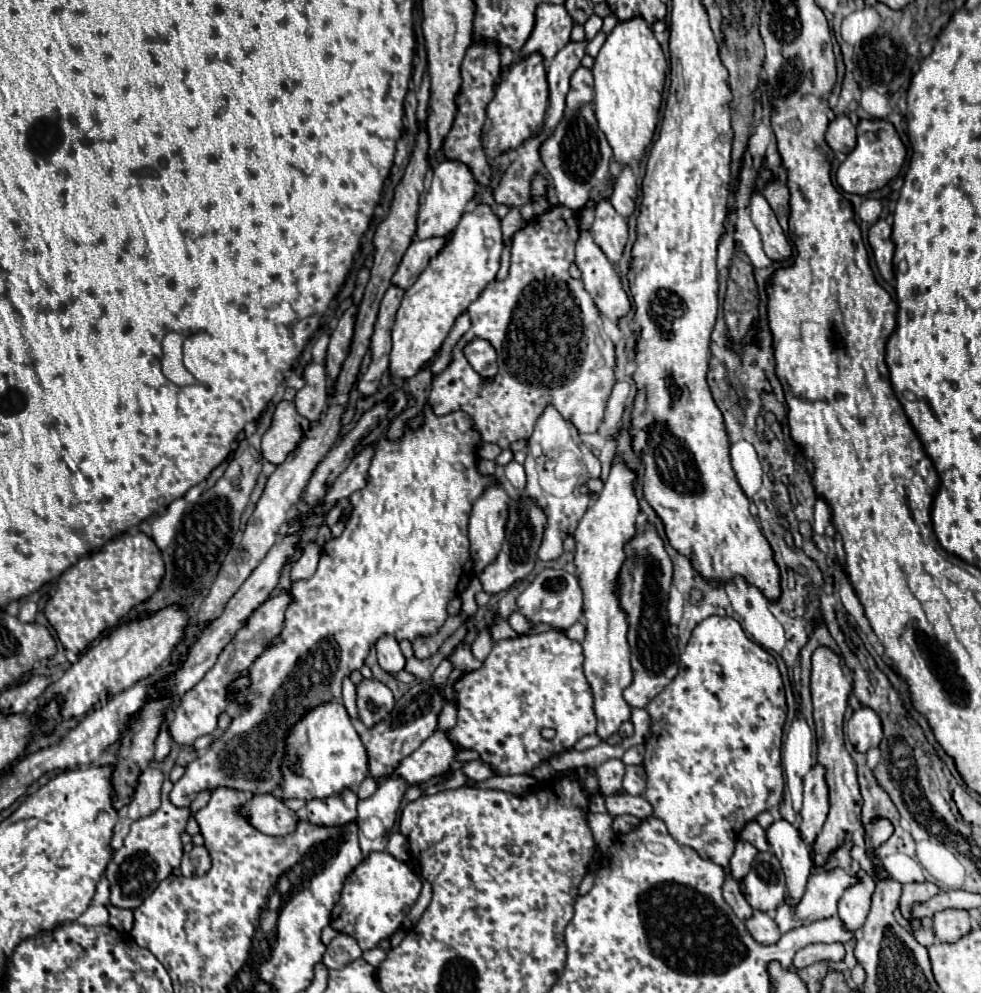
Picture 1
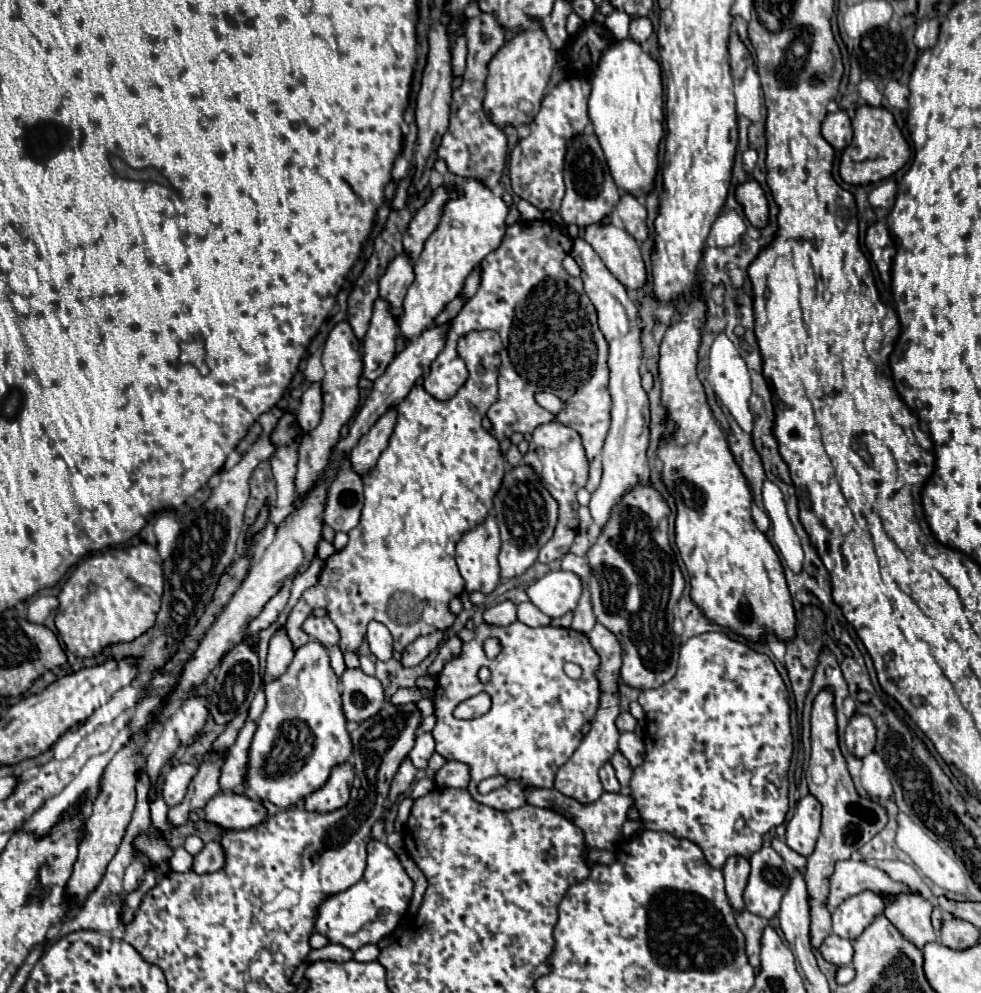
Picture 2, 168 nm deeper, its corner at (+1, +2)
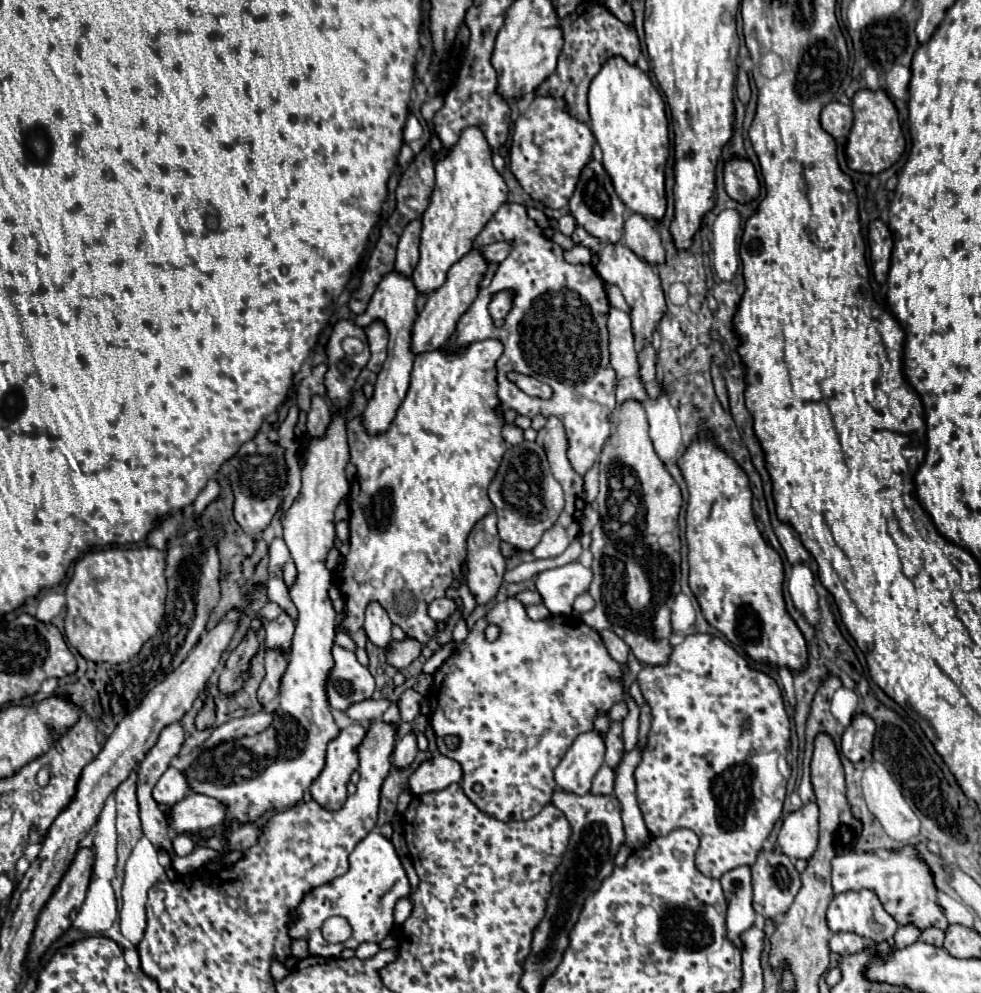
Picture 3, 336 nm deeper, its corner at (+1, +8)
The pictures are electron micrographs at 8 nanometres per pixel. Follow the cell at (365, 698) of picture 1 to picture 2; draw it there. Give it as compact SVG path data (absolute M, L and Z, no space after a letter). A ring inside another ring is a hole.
M344 669L342 677L342 711L348 721L362 723L376 715L384 705L384 689L376 677L360 669Z

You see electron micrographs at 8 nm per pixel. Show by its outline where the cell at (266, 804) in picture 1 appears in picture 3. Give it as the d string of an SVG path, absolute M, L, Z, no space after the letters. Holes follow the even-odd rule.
M188 793L180 803L172 807L170 829L176 833L194 833L224 823L226 807L218 799L208 795Z

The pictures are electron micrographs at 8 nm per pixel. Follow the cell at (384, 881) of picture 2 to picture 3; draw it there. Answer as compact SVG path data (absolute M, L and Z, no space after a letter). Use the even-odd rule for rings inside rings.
M372 831L368 833L356 849L350 853L350 869L342 877L336 877L334 881L312 889L304 895L300 907L298 907L298 921L290 921L290 937L300 939L304 937L308 941L308 953L320 955L320 957L338 957L338 943L328 943L322 937L322 923L332 917L340 915L344 917L350 927L352 935L342 945L348 949L356 949L364 941L380 943L394 925L394 905L400 897L406 897L410 893L410 881L408 875L394 851L394 845L384 835Z

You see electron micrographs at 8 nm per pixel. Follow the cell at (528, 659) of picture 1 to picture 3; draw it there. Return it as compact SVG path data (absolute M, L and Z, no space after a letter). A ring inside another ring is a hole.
M512 597L504 603L496 603L484 619L476 621L468 637L456 645L432 679L426 699L438 751L462 765L464 777L460 785L468 799L476 803L480 811L500 821L522 821L538 815L542 807L550 803L556 787L554 769L576 735L594 729L592 719L598 709L610 709L624 697L622 671L618 663L610 659L600 635L592 627L558 615L532 621L524 605ZM488 623L500 627L500 637L494 643L484 639L484 627ZM448 735L460 739L456 749L446 745ZM474 783L482 785L480 793L472 789Z

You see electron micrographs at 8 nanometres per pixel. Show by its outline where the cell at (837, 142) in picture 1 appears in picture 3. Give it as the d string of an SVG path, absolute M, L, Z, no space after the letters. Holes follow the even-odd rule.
M832 101L822 109L820 123L824 131L828 131L834 139L844 139L852 129L852 109L848 105Z

